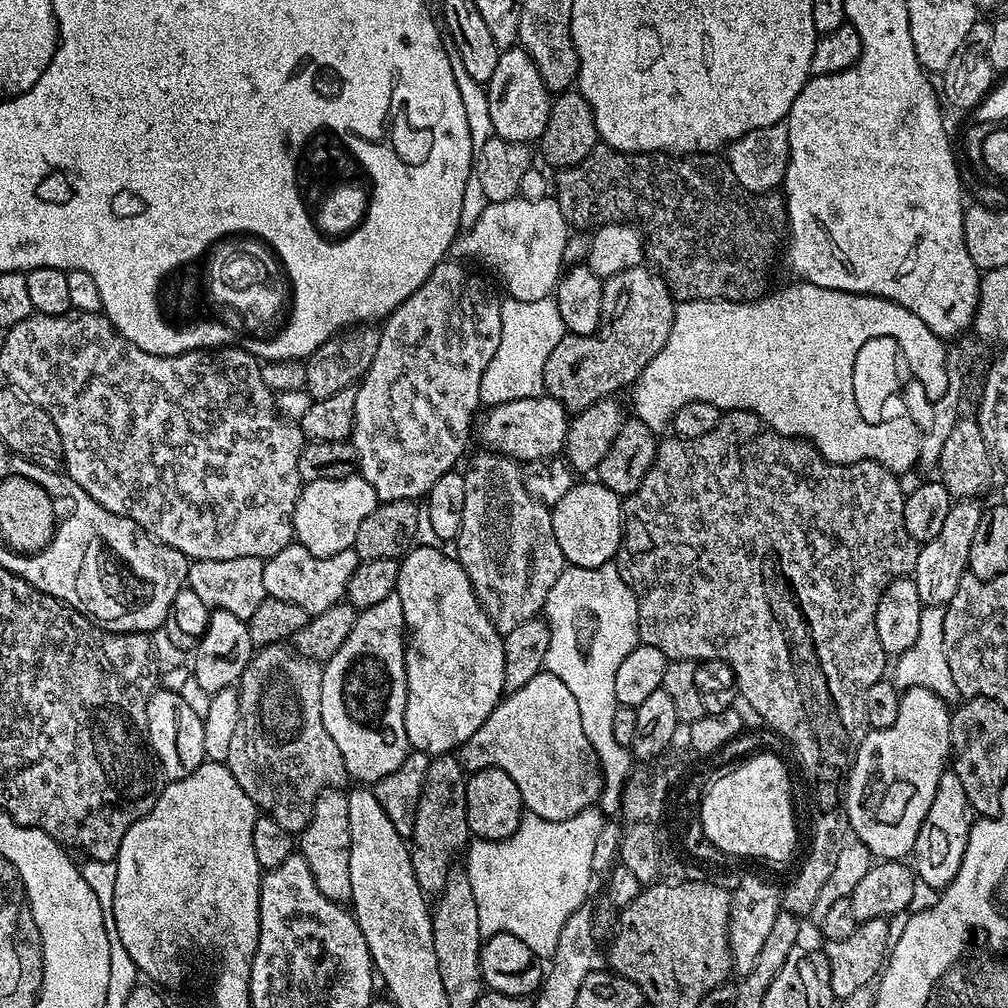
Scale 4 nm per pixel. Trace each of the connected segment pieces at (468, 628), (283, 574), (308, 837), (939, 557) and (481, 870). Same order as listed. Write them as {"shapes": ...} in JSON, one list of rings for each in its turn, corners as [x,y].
{"shapes":[[[[413,546],[409,552],[400,560],[398,570],[398,582],[396,583],[395,596],[402,598],[402,614],[404,615],[404,626],[406,629],[406,643],[404,646],[404,665],[406,666],[406,738],[409,745],[417,752],[424,752],[430,758],[433,756],[443,756],[455,753],[466,742],[468,738],[488,718],[496,705],[500,703],[505,695],[504,690],[504,638],[490,622],[490,618],[484,612],[484,607],[474,594],[474,586],[466,574],[466,570],[455,555],[440,552],[439,547],[425,548],[423,546]]],[[[293,542],[264,561],[262,586],[266,586],[266,597],[294,602],[294,606],[302,606],[309,617],[314,617],[345,599],[350,578],[354,578],[354,570],[358,570],[361,562],[355,547],[338,550],[338,554],[330,554],[330,558],[318,558],[318,554],[310,554],[306,546]]],[[[325,790],[316,800],[312,821],[298,836],[298,852],[306,858],[314,882],[326,898],[351,901],[350,884],[350,823],[347,817],[347,795],[340,790]]],[[[962,498],[953,503],[940,533],[922,545],[914,573],[921,605],[946,606],[954,598],[954,594],[958,594],[958,582],[962,582],[968,572],[970,542],[980,521],[982,508],[976,504],[979,503],[972,498]]],[[[585,810],[569,821],[547,821],[525,814],[516,833],[505,840],[473,839],[466,849],[468,881],[478,902],[478,922],[485,937],[499,932],[515,932],[525,938],[544,936],[548,946],[558,942],[560,927],[568,915],[585,907],[588,887],[594,881],[594,842],[602,834],[606,816],[596,810]]]]}

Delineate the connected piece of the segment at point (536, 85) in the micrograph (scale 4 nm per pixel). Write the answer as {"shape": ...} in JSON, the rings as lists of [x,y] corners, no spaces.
{"shape":[[[519,46],[503,49],[498,58],[498,66],[494,66],[494,74],[490,74],[486,87],[488,89],[488,101],[490,102],[490,122],[494,136],[498,139],[505,139],[506,142],[527,145],[539,141],[540,136],[546,130],[546,122],[550,118],[553,97],[544,84],[542,74],[538,74],[538,66],[534,66],[530,54],[526,54],[523,48]]]}

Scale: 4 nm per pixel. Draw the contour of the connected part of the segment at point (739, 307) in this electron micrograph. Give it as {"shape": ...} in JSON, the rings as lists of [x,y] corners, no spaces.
{"shape":[[[795,282],[789,288],[784,288],[781,292],[773,291],[771,294],[765,295],[763,298],[755,302],[745,302],[743,300],[686,300],[676,305],[676,313],[674,314],[674,322],[670,330],[670,338],[666,338],[666,346],[662,346],[662,350],[658,354],[654,354],[654,358],[644,367],[642,374],[637,378],[632,392],[632,404],[636,407],[634,412],[635,419],[641,420],[646,426],[650,426],[650,430],[657,434],[663,433],[663,428],[667,429],[672,423],[674,414],[678,414],[678,410],[682,410],[682,406],[686,406],[686,402],[710,402],[714,406],[718,406],[721,410],[746,410],[758,414],[762,418],[762,422],[766,422],[774,430],[778,430],[778,434],[783,436],[795,436],[802,440],[808,440],[816,449],[820,451],[824,457],[832,464],[857,464],[863,460],[873,460],[882,466],[886,466],[897,474],[902,472],[911,473],[917,467],[919,458],[919,428],[910,415],[906,412],[906,405],[896,396],[896,392],[892,392],[892,400],[884,400],[884,388],[896,388],[896,380],[904,380],[904,376],[920,376],[920,380],[924,380],[924,388],[928,388],[928,392],[936,392],[936,388],[947,390],[947,356],[948,352],[944,348],[945,341],[934,334],[934,330],[930,330],[930,326],[926,326],[926,322],[922,322],[922,318],[918,318],[918,314],[914,314],[910,310],[906,310],[901,304],[894,303],[893,300],[883,300],[880,296],[865,296],[862,292],[843,292],[842,290],[830,290],[822,286],[814,286],[807,282]]]}

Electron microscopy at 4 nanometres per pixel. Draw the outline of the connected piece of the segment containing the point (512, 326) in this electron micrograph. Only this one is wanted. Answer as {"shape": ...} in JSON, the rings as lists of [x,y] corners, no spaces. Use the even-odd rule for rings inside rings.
{"shape":[[[504,298],[500,302],[500,313],[502,338],[498,338],[498,350],[494,350],[494,358],[490,358],[486,374],[482,374],[480,402],[484,406],[545,395],[546,361],[550,358],[554,346],[558,346],[558,342],[562,342],[566,335],[562,314],[558,314],[555,299],[522,302]]]}

